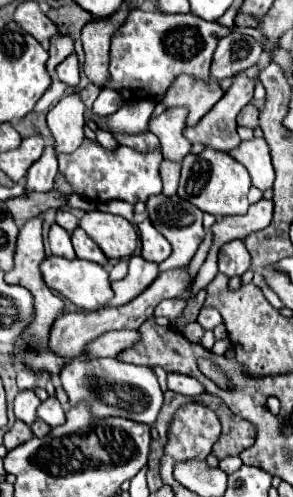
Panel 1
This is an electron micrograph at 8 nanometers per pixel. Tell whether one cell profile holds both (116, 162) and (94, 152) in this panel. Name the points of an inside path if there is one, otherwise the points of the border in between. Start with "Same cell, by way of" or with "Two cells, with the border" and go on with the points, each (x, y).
Same cell, by way of (105, 159)

